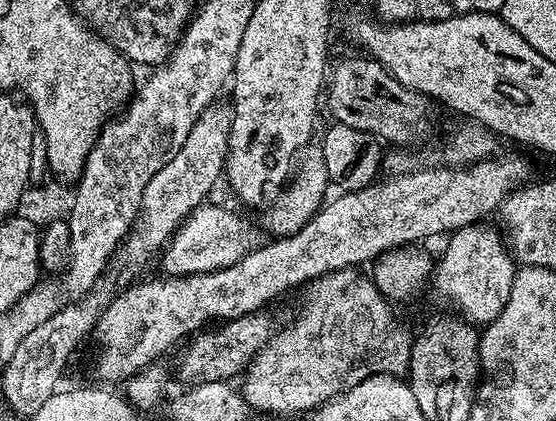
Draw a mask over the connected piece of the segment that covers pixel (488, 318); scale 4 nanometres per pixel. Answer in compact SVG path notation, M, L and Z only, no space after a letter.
M479 223L469 225L463 229L456 229L449 234L446 250L442 253L442 258L437 258L432 269L432 286L446 301L451 301L455 305L457 312L465 320L478 327L485 327L504 311L504 303L508 303L508 295L512 295L512 283L516 272L516 262L504 240L503 234L497 228L486 225L490 223Z

